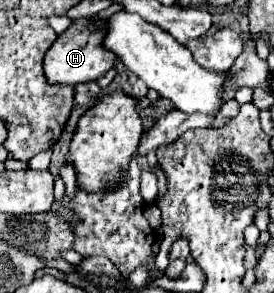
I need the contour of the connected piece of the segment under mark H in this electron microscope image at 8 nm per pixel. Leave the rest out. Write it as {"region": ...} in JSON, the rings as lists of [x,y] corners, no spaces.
{"region":[[[76,18],[64,34],[56,38],[44,58],[44,72],[50,84],[80,84],[104,76],[116,60],[116,54],[104,48],[104,24],[98,18]]]}

